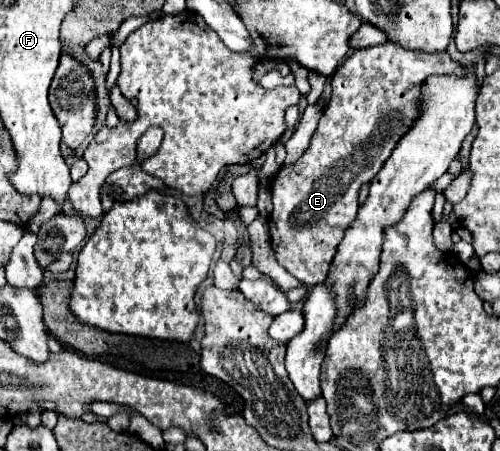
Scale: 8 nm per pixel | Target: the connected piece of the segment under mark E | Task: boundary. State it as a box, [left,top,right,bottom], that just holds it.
[270,43,466,287]

